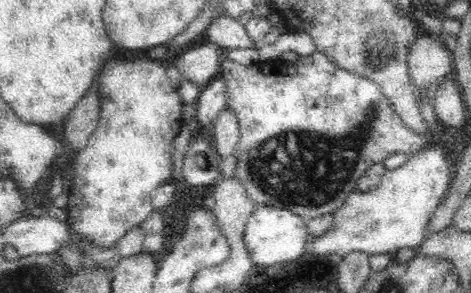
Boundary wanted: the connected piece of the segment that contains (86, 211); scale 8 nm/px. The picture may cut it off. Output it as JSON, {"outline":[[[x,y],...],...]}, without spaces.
{"outline":[[[124,55],[110,57],[102,67],[100,77],[94,83],[100,99],[100,121],[96,131],[90,137],[90,143],[78,151],[74,157],[74,181],[70,185],[68,201],[68,219],[66,225],[74,233],[74,239],[84,237],[92,245],[104,249],[114,247],[128,231],[140,227],[148,215],[154,211],[152,193],[156,187],[166,185],[172,179],[172,155],[174,141],[182,127],[182,99],[178,87],[166,77],[164,65],[152,59],[128,59]]]}

